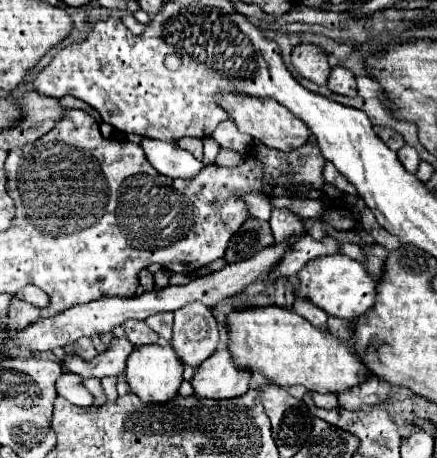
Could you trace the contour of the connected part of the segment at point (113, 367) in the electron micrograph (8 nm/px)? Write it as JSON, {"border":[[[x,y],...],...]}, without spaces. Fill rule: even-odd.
{"border":[[[113,340],[105,354],[97,354],[95,360],[83,360],[79,356],[65,356],[63,368],[71,370],[73,374],[79,374],[83,378],[105,378],[105,376],[117,376],[125,370],[125,360],[133,352],[133,346],[129,340]]]}

